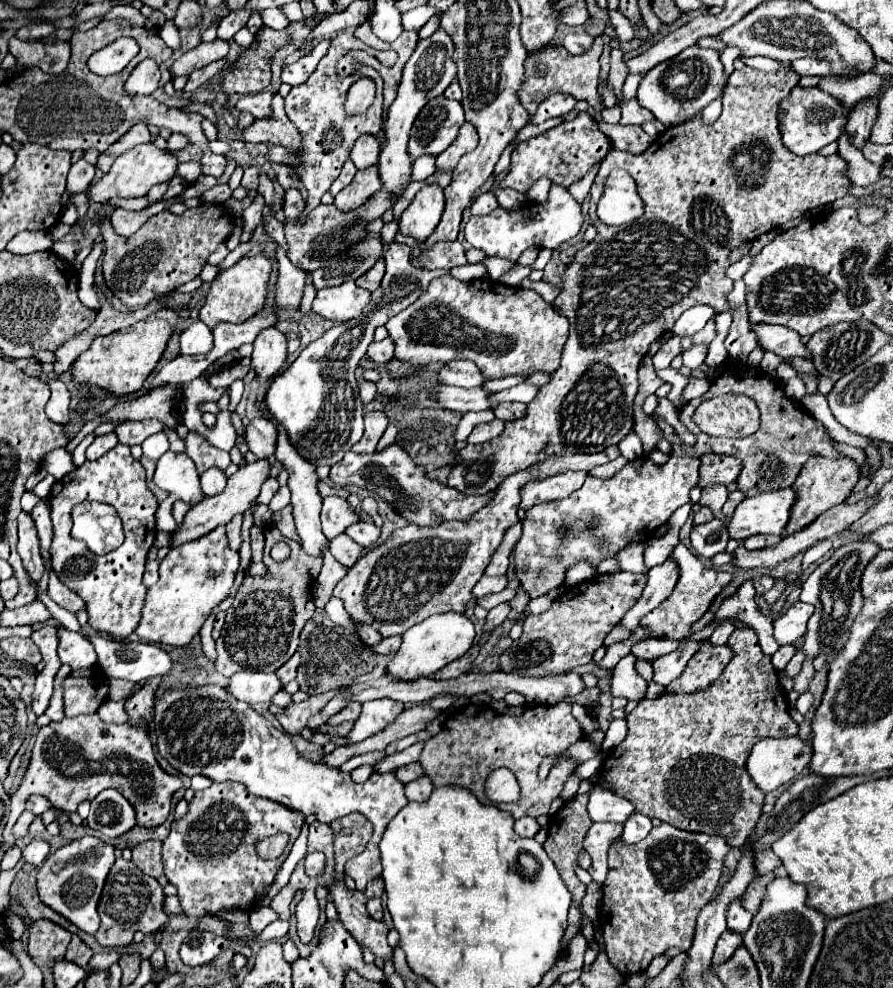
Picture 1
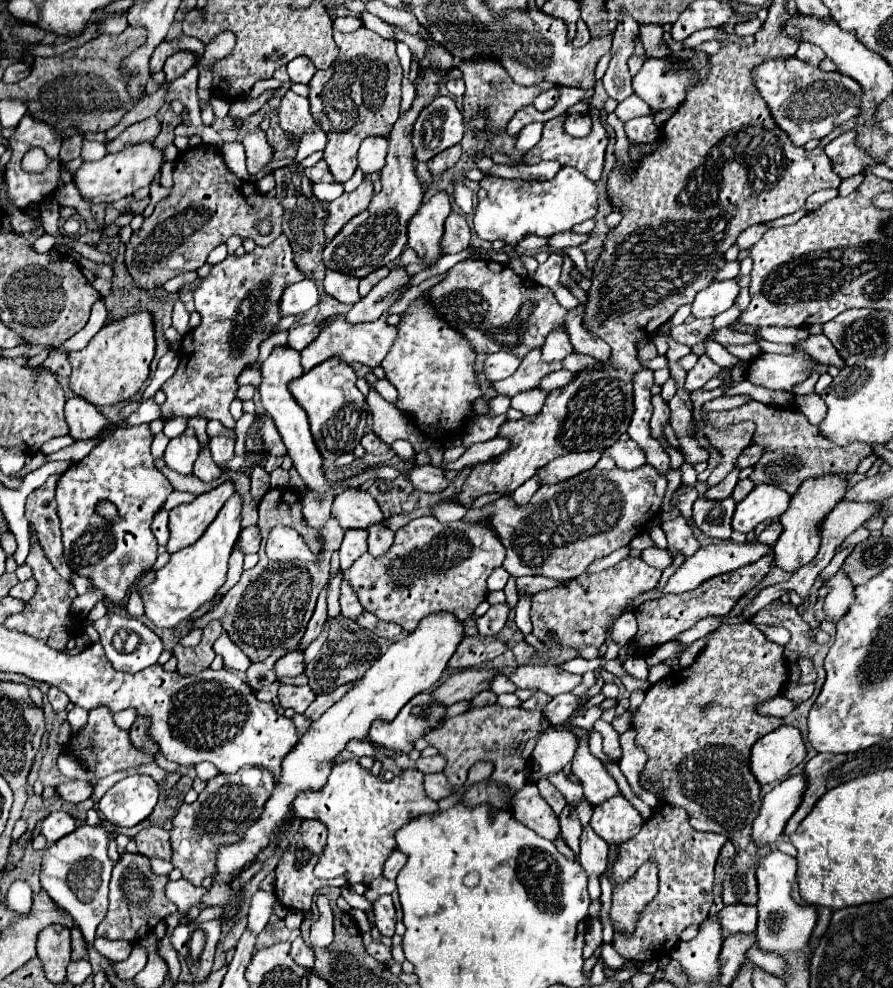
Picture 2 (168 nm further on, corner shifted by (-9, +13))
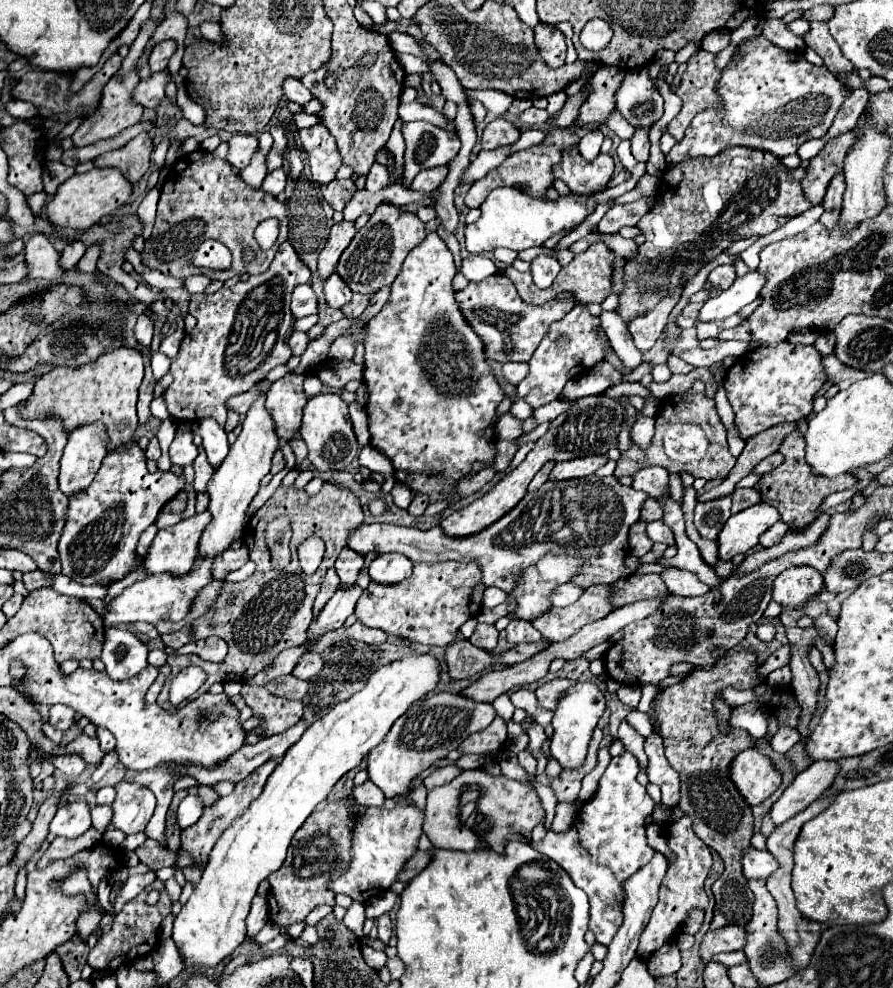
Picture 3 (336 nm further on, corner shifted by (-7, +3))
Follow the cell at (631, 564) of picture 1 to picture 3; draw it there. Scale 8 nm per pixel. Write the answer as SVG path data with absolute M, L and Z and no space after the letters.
M665 568L661 572L661 578L667 584L669 592L679 594L679 596L701 596L701 594L709 592L709 586L699 582L699 578L687 570Z

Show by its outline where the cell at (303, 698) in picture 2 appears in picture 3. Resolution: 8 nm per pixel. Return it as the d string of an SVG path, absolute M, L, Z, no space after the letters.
M241 688L247 706L255 710L257 716L265 716L267 736L283 732L291 728L303 716L303 702L301 700L287 700L273 696L267 688Z

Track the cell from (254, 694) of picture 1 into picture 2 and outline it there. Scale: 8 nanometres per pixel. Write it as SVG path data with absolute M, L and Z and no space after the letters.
M289 652L287 656L283 656L277 664L275 664L275 672L277 678L281 676L299 676L305 672L305 660L303 660L303 652Z

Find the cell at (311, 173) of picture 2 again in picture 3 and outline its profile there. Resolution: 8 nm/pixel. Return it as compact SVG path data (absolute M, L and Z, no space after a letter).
M333 180L333 182L327 182L327 184L319 184L319 188L321 188L323 198L329 202L329 206L333 210L343 210L345 202L355 192L355 184L353 186L349 184L349 194L345 194L345 180Z

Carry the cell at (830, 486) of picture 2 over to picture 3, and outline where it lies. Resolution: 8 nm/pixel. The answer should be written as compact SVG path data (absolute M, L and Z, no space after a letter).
M791 566L783 570L773 584L773 600L797 608L823 588L823 574L811 566Z

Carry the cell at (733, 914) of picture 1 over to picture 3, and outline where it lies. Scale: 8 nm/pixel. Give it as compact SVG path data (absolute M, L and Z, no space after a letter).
M723 926L719 930L709 930L701 942L701 958L709 962L715 954L735 952L745 948L745 928L743 926Z

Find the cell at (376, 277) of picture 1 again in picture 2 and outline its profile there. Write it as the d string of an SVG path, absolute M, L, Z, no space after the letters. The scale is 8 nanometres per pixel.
M379 268L377 272L371 272L369 276L365 276L361 282L359 282L359 292L361 292L361 298L365 298L369 294L369 290L379 282L383 280L385 276L389 274L389 268Z

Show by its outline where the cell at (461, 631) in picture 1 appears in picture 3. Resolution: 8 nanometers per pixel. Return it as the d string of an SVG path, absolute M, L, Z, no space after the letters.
M409 654L381 666L369 676L363 690L339 702L329 714L313 722L303 732L301 740L285 752L283 762L277 764L269 776L261 796L213 846L201 882L173 922L173 940L185 964L193 968L217 966L247 938L245 920L257 886L285 862L295 832L315 806L327 798L335 782L357 768L369 750L383 742L393 722L403 716L413 702L437 688L439 674L441 664L433 654Z

